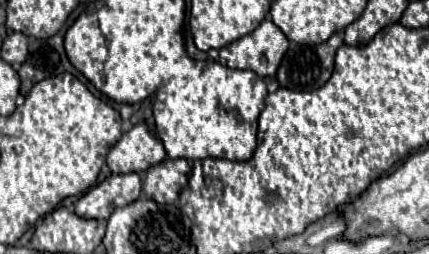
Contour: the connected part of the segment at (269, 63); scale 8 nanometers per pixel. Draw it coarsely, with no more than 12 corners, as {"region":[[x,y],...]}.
{"region":[[267,18],[219,50],[227,68],[275,76],[289,48]]}

